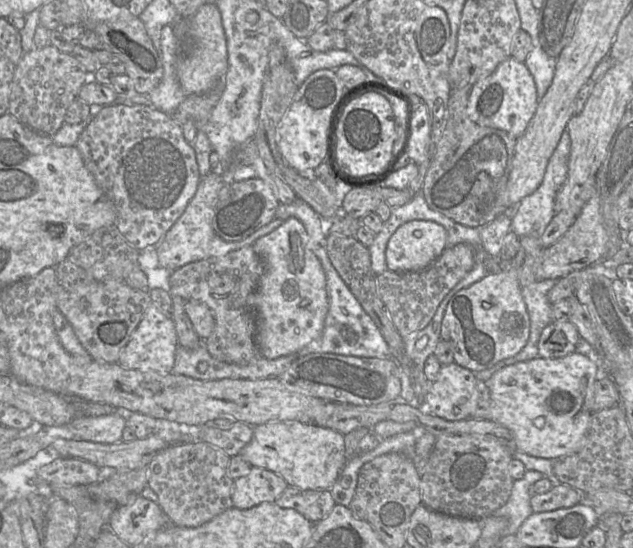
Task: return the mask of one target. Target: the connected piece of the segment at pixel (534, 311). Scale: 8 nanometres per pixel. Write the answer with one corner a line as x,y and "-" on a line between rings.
557,280
536,281
521,288
530,320
530,335
525,347
515,356
502,360
492,367
473,372
478,381
486,382
498,370
518,362
525,362
538,357
538,341
543,329
552,322
552,304
548,300
548,292

